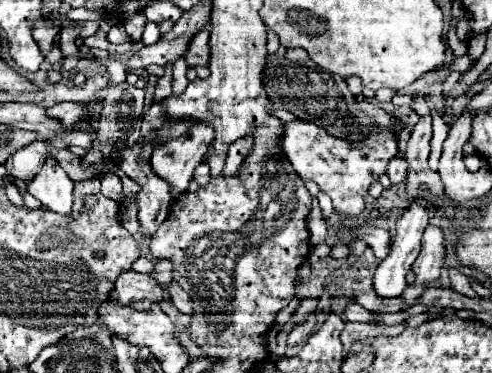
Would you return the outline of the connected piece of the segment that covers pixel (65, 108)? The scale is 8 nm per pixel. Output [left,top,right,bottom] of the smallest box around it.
[48,102,84,130]

